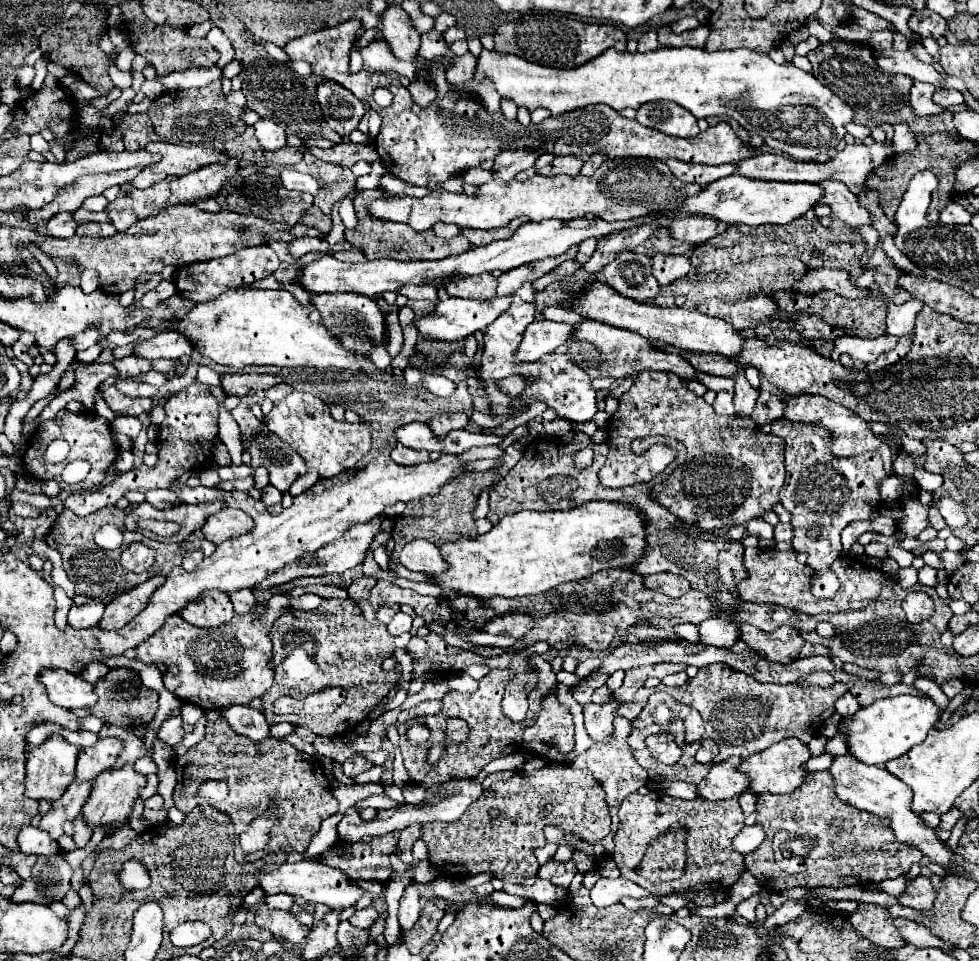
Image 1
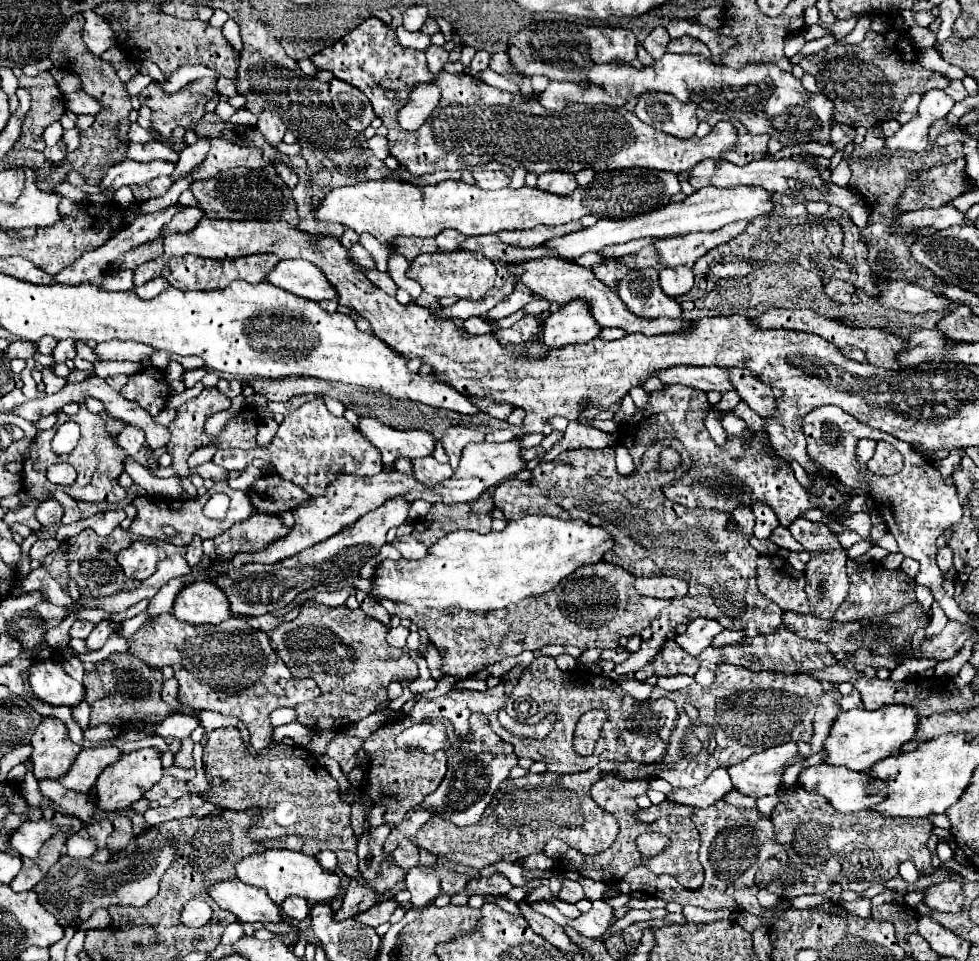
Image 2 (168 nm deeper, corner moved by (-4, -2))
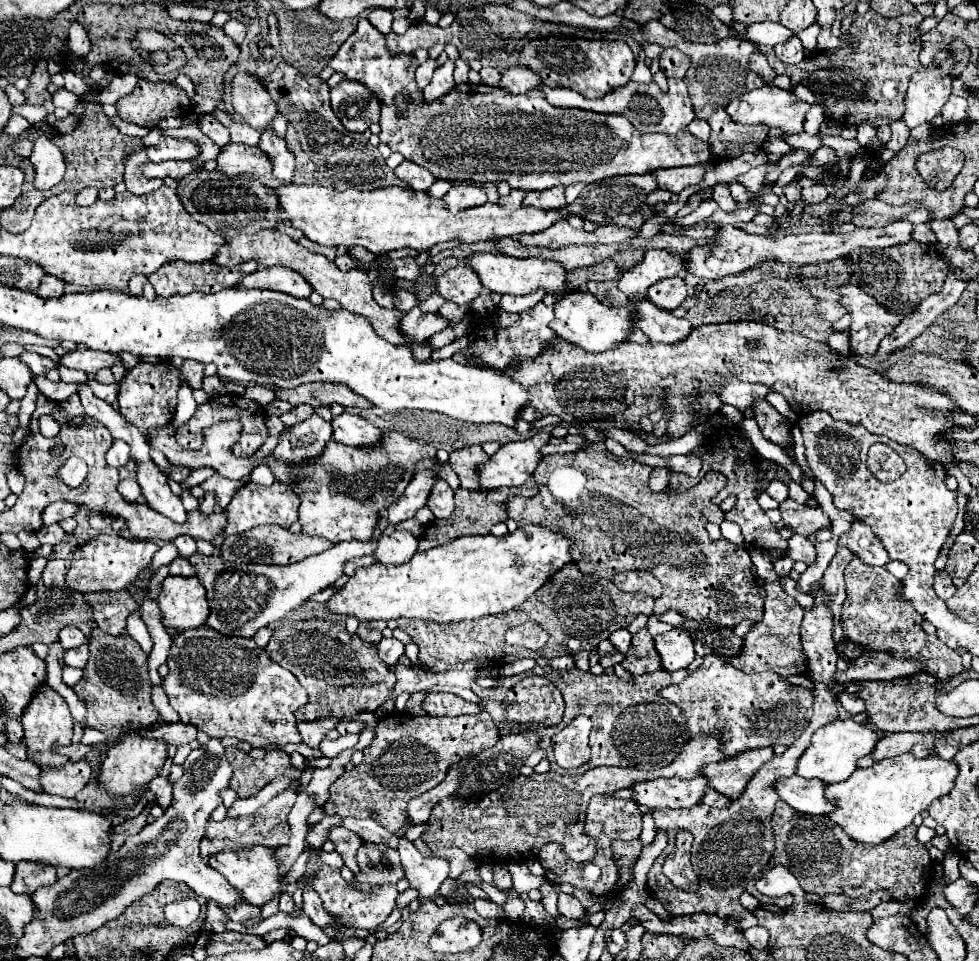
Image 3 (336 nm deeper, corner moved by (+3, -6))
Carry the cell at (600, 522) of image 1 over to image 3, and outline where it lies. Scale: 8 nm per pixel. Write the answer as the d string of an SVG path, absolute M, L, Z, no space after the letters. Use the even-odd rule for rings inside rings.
M535 524L517 528L513 534L507 534L503 538L497 538L493 534L463 536L439 548L417 552L409 562L401 566L373 564L373 566L357 568L355 574L349 578L349 582L325 602L325 608L339 616L355 616L359 622L423 618L423 620L435 620L447 624L481 618L487 614L509 612L513 608L519 608L533 592L537 592L545 584L549 576L553 576L561 566L571 562L569 550L571 550L571 540L559 536L557 532L551 532L549 528L539 528Z

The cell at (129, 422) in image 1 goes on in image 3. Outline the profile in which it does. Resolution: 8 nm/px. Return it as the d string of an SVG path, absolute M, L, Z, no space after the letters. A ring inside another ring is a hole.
M115 440L115 442L113 442L113 448L107 452L107 464L109 464L111 468L121 470L121 468L127 464L127 460L129 460L129 452L131 452L131 448L129 448L127 442Z

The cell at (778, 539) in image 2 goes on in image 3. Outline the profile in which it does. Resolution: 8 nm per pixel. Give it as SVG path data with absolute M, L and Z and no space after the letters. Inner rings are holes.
M795 534L787 542L789 542L789 558L801 560L807 566L811 566L815 562L815 546L807 538Z

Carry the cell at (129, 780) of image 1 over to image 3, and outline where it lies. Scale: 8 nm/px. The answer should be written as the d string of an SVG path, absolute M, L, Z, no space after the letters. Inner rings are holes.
M127 730L121 736L121 740L117 740L109 748L109 752L101 764L99 784L103 784L103 788L107 788L107 792L111 792L111 796L127 796L127 794L135 796L135 790L145 790L145 786L157 776L157 770L163 766L165 760L167 760L167 742L165 740L145 738L137 730Z

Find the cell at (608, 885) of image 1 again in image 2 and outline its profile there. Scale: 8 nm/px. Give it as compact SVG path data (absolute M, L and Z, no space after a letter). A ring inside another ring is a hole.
M600 898L600 900L592 902L592 908L586 914L580 914L576 919L569 919L562 915L560 916L560 922L556 923L562 927L572 926L580 934L584 934L588 938L596 938L596 936L602 936L606 932L612 912L614 910L608 906L606 898Z

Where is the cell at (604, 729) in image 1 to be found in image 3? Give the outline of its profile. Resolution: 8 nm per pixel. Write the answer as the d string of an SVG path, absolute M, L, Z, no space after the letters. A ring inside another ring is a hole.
M707 656L703 666L705 670L697 670L693 672L689 678L685 678L681 684L673 684L669 688L665 688L661 692L661 696L673 704L677 704L685 718L687 718L687 728L691 732L691 736L697 736L699 733L706 733L719 738L721 729L721 745L723 752L727 752L725 758L739 754L743 750L749 748L759 748L759 746L775 746L775 744L785 744L791 746L805 730L805 726L811 720L813 714L813 694L807 688L789 684L785 678L777 676L775 672L753 672L753 674L745 674L737 668L733 668L731 664L719 660L717 656Z

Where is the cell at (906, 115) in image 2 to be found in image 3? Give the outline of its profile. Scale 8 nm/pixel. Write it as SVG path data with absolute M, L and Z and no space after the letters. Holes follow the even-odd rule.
M895 120L895 122L891 122L891 132L893 132L893 136L891 136L891 140L885 144L885 148L893 150L893 152L897 154L897 152L907 144L909 128L907 128L907 124L905 124L903 120Z

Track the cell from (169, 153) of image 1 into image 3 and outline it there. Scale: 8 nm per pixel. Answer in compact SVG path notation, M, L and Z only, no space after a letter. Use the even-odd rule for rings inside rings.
M227 144L221 148L217 162L219 162L217 170L227 172L229 176L235 176L235 174L265 176L271 172L271 160L259 146Z

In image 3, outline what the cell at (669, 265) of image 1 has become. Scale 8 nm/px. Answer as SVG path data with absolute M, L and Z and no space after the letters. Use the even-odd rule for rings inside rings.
M681 276L667 278L659 284L655 284L655 288L651 288L651 292L647 292L647 300L667 312L673 312L675 308L679 308L685 298L687 298L687 292L685 292L685 282Z

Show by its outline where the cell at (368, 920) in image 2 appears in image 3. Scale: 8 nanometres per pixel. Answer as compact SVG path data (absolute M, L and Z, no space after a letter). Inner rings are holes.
M321 866L315 872L315 876L311 878L311 886L319 894L325 910L331 916L335 916L335 920L339 920L339 924L343 924L347 928L365 928L365 930L377 928L379 924L383 924L389 918L389 914L395 908L395 900L399 896L399 892L393 884L383 886L383 888L373 888L371 892L361 892L359 888L353 886L353 882L345 882L341 878L341 870L335 870L331 866Z

